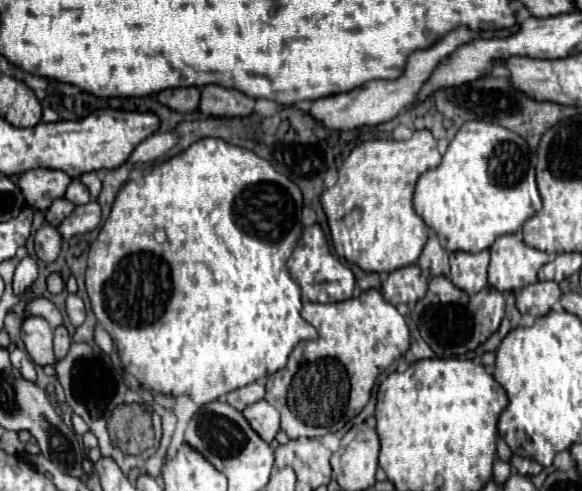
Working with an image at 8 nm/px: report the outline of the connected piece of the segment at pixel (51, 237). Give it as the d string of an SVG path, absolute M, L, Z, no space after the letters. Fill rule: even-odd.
M44 225L36 231L36 237L34 237L34 249L36 249L36 257L40 261L56 261L56 257L60 255L60 245L62 245L62 239L56 231L56 227L52 225Z

